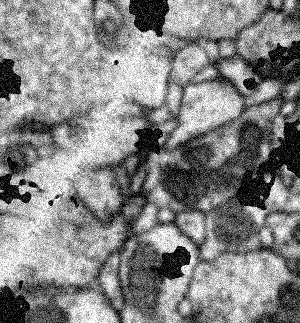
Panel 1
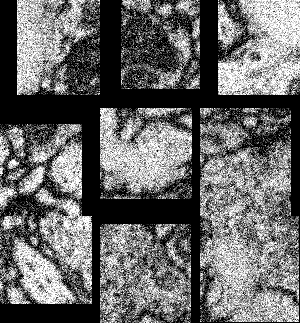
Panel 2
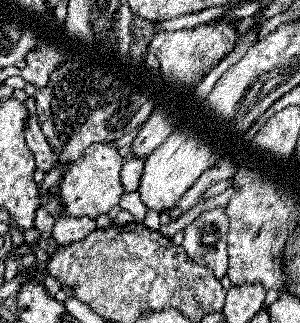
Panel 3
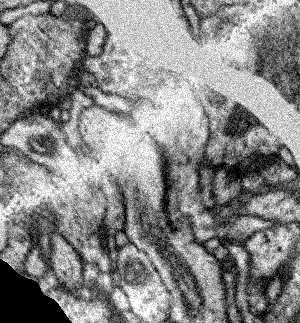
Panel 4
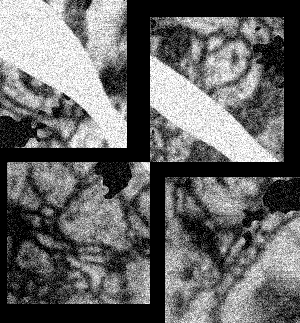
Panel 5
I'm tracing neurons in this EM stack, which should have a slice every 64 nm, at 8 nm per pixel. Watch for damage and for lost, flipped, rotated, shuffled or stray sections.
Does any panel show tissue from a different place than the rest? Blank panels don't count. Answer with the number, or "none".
none

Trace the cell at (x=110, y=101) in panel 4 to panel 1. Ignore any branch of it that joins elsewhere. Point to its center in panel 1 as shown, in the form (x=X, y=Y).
(x=159, y=114)

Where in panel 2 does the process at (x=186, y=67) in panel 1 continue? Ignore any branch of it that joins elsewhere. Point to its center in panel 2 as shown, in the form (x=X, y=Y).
(x=113, y=182)

